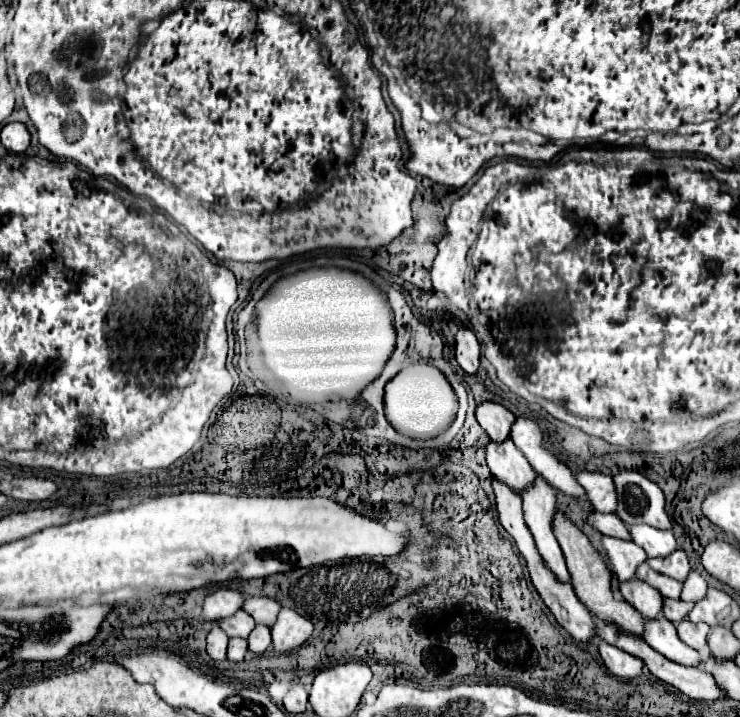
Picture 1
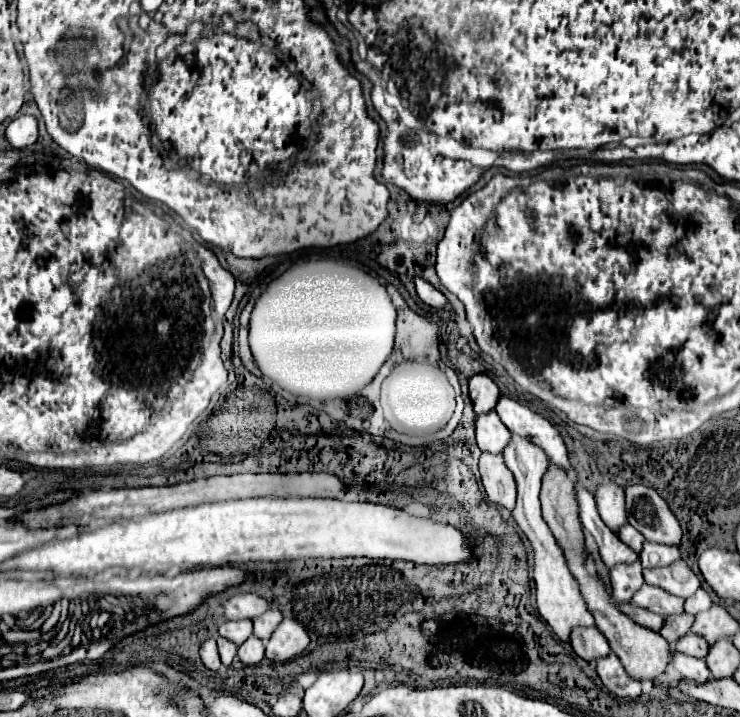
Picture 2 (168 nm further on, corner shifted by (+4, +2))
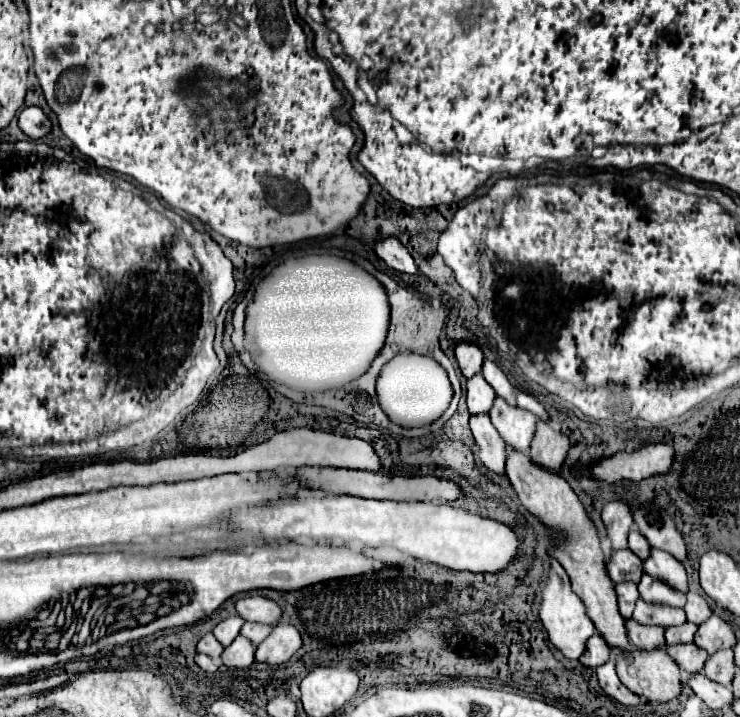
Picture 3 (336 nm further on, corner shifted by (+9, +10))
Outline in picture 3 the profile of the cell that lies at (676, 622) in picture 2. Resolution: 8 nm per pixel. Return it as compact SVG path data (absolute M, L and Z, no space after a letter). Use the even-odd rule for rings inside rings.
M685 622L681 626L669 626L665 630L665 642L669 646L673 644L683 644L683 642L693 642L693 634L695 634L697 626L693 622Z

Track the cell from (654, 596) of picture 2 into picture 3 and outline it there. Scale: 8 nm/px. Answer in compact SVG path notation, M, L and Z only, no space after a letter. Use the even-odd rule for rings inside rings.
M639 598L635 604L633 618L637 618L637 622L641 624L659 624L663 628L669 628L673 624L683 624L685 612L669 604L655 604L655 602L645 602L643 598Z

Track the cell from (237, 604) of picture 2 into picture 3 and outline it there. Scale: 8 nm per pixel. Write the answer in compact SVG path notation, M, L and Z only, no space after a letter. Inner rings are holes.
M245 596L235 602L237 614L247 622L267 622L275 624L281 618L281 608L263 596Z

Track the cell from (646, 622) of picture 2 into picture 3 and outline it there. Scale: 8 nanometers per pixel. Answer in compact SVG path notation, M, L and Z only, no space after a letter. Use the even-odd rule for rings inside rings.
M627 618L625 626L627 626L627 632L629 632L629 640L639 648L657 648L657 646L665 644L665 638L663 638L665 628L663 626L639 624L633 618Z

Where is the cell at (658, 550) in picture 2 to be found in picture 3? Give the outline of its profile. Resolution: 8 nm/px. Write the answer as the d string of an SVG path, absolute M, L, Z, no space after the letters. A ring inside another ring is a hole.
M649 548L649 558L643 560L643 570L649 572L651 576L663 578L665 582L669 582L669 586L673 586L681 592L687 592L685 568L669 552L663 552L659 548Z

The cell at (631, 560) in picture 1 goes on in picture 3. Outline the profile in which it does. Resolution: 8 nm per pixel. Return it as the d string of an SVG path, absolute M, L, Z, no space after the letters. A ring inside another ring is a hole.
M617 582L615 584L615 594L619 602L619 612L623 618L631 618L633 614L633 604L639 598L637 584L635 582Z

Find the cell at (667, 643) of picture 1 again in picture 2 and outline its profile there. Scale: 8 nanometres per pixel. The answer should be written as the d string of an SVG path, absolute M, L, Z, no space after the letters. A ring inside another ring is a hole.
M674 650L674 658L672 658L672 668L680 674L680 678L690 680L694 684L698 684L698 682L706 684L706 680L710 680L710 670L704 660L698 660L698 658L692 658L686 654L678 654L676 650Z

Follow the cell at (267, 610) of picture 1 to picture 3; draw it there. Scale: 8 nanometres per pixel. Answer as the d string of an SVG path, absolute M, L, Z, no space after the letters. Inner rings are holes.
M245 622L243 624L243 628L241 628L241 634L245 636L245 638L249 638L255 646L261 642L261 640L265 640L265 636L269 636L269 632L271 632L273 628L271 628L271 624L259 624L259 622Z

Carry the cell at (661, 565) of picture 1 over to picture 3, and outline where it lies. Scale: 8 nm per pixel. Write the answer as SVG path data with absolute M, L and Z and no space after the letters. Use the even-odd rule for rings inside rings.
M643 572L643 578L639 582L639 594L643 600L649 602L659 602L659 604L671 604L671 606L685 606L685 594L671 588L669 584L665 584L663 580L649 576Z

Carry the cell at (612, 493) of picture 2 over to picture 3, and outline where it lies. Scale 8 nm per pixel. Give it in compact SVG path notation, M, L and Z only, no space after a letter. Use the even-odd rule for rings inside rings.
M611 500L605 504L601 518L607 528L607 536L611 540L611 546L613 548L627 548L627 534L633 526L629 506L621 500Z

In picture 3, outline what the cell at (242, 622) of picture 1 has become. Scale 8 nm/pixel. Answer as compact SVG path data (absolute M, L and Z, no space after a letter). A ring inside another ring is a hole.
M231 616L231 618L221 620L221 622L215 626L213 634L215 634L215 638L217 638L223 646L229 646L229 644L235 640L235 636L239 634L239 630L241 630L243 624L245 624L245 620L243 620L241 616Z

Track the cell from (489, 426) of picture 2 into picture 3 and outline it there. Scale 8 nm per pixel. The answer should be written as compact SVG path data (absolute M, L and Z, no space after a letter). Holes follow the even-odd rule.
M481 374L473 376L473 380L467 380L467 406L471 416L489 414L493 408L493 400L495 392Z

